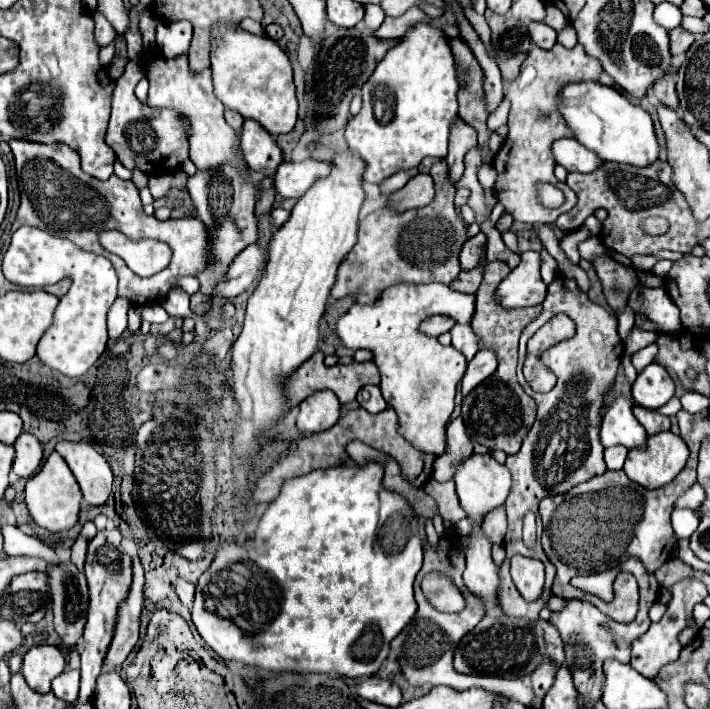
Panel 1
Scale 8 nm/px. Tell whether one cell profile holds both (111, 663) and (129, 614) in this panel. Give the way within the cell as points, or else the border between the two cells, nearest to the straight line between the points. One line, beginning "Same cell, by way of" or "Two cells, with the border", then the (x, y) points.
Same cell, by way of (122, 638)

